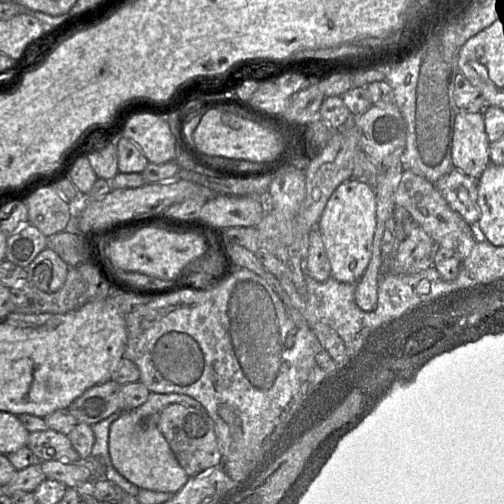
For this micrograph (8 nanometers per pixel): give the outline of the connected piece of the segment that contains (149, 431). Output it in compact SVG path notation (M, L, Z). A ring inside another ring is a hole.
M123 410L118 419L111 423L109 454L114 468L138 488L176 493L190 478L154 419L142 419L131 410Z

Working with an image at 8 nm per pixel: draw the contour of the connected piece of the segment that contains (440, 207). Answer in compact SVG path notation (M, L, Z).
M403 170L394 194L394 203L397 207L403 207L437 245L453 250L461 263L467 258L475 243L471 232L450 210L432 183L410 170Z

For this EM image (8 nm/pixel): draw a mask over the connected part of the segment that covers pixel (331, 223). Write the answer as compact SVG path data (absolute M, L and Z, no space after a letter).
M350 178L341 183L329 198L318 221L319 230L335 280L356 284L371 259L376 228L376 198L373 187L365 181Z

